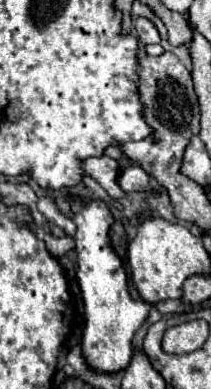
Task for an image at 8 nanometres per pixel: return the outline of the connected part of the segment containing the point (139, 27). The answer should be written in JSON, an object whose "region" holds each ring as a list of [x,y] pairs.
{"region":[[[137,18],[135,20],[135,30],[137,30],[137,38],[143,44],[159,44],[159,32],[147,18]]]}

